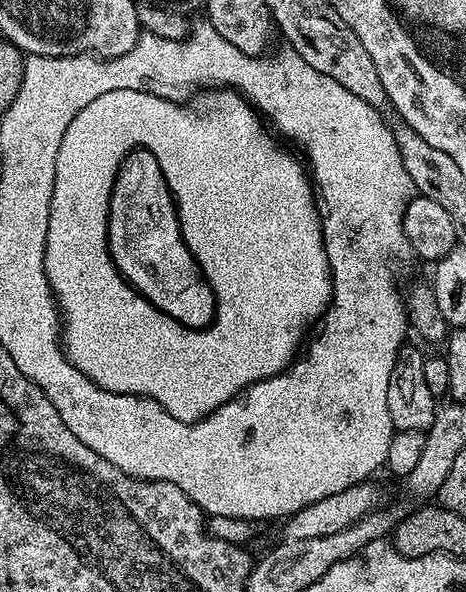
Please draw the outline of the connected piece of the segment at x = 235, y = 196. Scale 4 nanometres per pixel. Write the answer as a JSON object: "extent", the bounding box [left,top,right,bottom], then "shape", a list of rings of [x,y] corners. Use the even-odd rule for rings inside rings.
{"extent":[45,90,327,422],"shape":[[[133,90],[131,96],[131,112],[127,112],[127,104],[121,108],[121,104],[113,106],[111,112],[105,112],[105,124],[99,130],[107,130],[107,126],[113,124],[113,132],[109,134],[75,134],[77,136],[77,146],[73,146],[73,140],[61,136],[61,148],[57,152],[57,172],[53,180],[53,200],[51,207],[57,208],[57,218],[63,208],[63,218],[57,222],[49,222],[49,232],[45,236],[45,276],[49,280],[51,290],[55,294],[55,302],[59,306],[61,315],[61,342],[65,347],[67,359],[71,361],[84,374],[89,376],[91,381],[105,388],[109,392],[118,394],[140,394],[142,398],[152,398],[169,416],[173,416],[182,422],[197,422],[200,418],[221,408],[229,400],[233,400],[238,394],[243,393],[248,386],[255,382],[260,382],[266,378],[272,378],[273,375],[279,374],[282,370],[287,369],[296,357],[295,349],[304,341],[303,333],[307,330],[310,322],[318,323],[322,319],[327,305],[323,296],[321,296],[321,278],[319,278],[319,266],[321,256],[313,256],[313,242],[301,242],[301,224],[299,224],[299,212],[295,206],[289,206],[285,192],[275,190],[275,156],[265,156],[263,150],[263,140],[215,140],[215,124],[199,124],[199,112],[197,104],[191,101],[184,104],[182,102],[170,102],[161,96],[149,96],[149,92],[137,92]],[[151,126],[155,126],[155,148],[157,148],[157,138],[159,138],[159,148],[161,148],[161,164],[165,172],[169,172],[169,182],[173,190],[179,194],[179,204],[181,204],[181,214],[183,214],[183,224],[185,224],[185,244],[189,246],[193,260],[201,262],[219,294],[219,318],[217,324],[211,332],[205,334],[193,334],[175,322],[171,322],[167,316],[163,316],[159,310],[151,308],[145,300],[137,298],[131,288],[123,286],[123,282],[117,278],[117,272],[113,270],[115,254],[113,254],[113,232],[109,228],[113,220],[113,208],[115,208],[115,190],[119,184],[119,174],[121,174],[121,158],[125,150],[141,140],[141,136],[149,136]]]}

